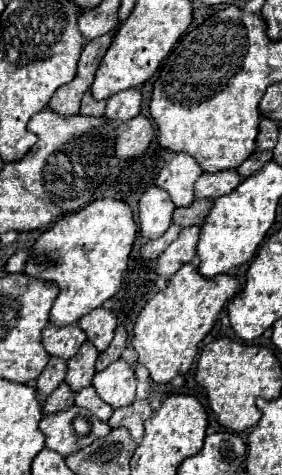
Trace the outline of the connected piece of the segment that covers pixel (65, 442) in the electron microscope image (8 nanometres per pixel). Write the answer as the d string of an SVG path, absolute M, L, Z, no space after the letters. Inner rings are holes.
M72 406L68 412L58 412L52 416L44 416L40 420L40 430L46 436L44 446L62 454L62 456L70 456L80 452L80 448L86 448L88 444L92 444L98 438L104 438L110 432L110 426L102 420L98 420L96 416L92 416L92 412L88 412L86 408L78 408ZM76 418L86 418L92 426L92 432L88 436L78 436L72 422Z

